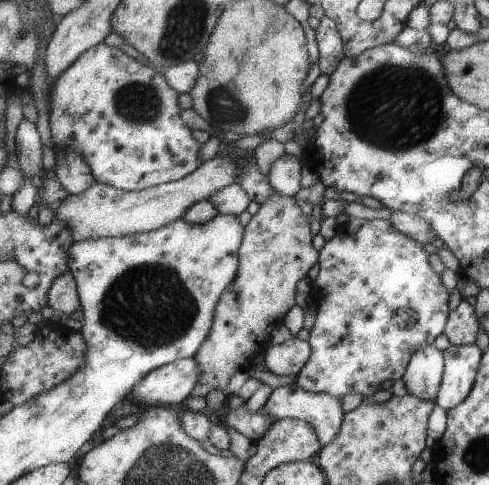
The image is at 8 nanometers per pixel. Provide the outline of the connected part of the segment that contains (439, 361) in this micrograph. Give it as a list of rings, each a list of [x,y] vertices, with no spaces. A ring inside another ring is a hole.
[[[429,344],[413,354],[406,368],[405,382],[409,393],[419,400],[436,402],[446,369],[445,354]]]

